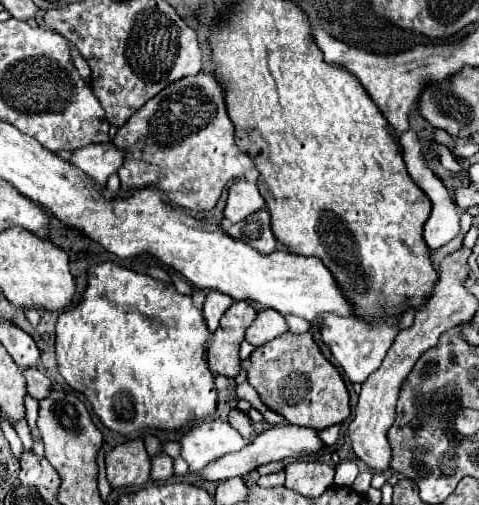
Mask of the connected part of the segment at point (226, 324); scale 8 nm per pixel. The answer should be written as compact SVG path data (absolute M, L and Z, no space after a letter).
M236 301L220 321L220 327L212 335L208 349L208 369L214 375L234 379L240 373L240 343L244 341L246 329L252 325L256 309L246 301Z

